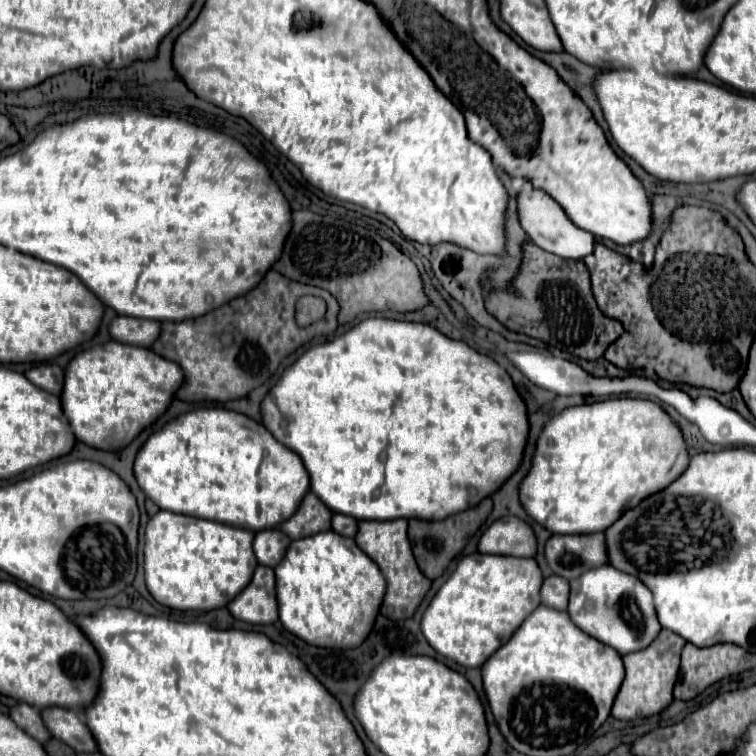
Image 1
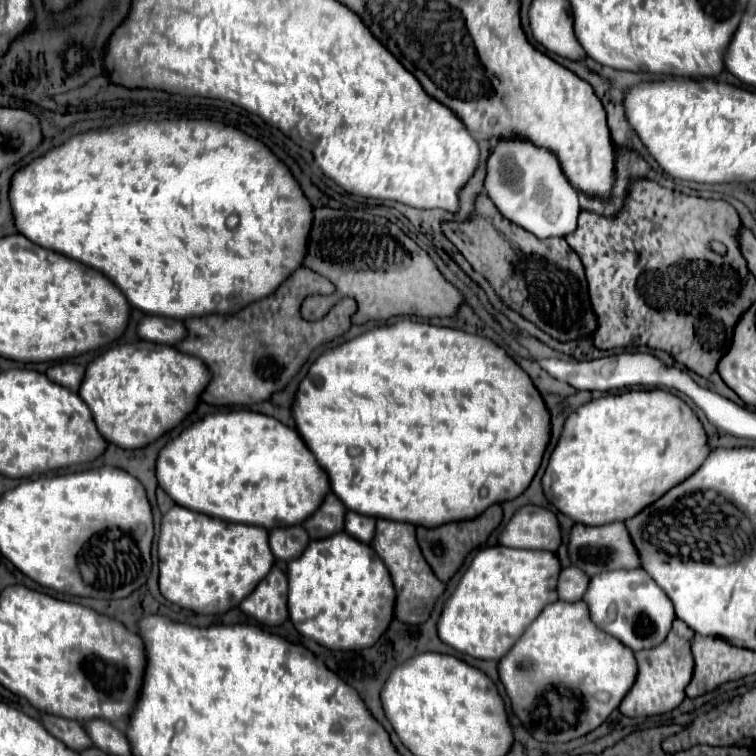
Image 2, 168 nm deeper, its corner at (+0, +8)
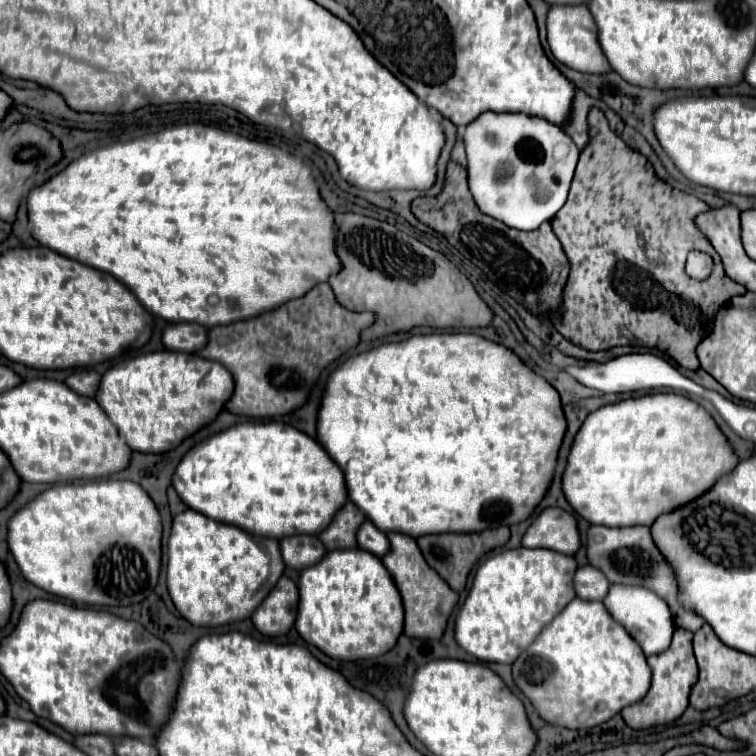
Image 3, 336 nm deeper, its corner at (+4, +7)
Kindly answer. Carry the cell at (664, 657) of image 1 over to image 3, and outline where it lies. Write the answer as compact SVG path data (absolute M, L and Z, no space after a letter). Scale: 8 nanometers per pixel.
M674 637L666 651L662 651L658 655L650 655L646 661L652 671L652 683L650 683L648 693L638 703L628 705L620 711L622 719L632 729L646 729L652 725L662 725L662 723L668 723L668 721L674 721L676 717L680 717L684 713L684 709L688 707L690 689L692 689L694 681L698 679L698 667L696 667L696 659L692 653L692 639Z

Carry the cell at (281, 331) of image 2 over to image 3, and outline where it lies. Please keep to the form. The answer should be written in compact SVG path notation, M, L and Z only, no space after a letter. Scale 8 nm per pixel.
M318 283L312 287L304 297L292 299L272 311L266 311L262 315L256 315L252 319L236 321L224 327L212 327L208 331L208 343L196 355L214 359L222 363L234 377L234 393L226 401L226 411L248 415L248 417L270 417L270 415L284 415L292 409L300 407L306 401L308 389L316 383L320 371L332 363L336 357L352 349L358 339L360 331L372 325L374 315L372 313L352 313L346 311L342 305L336 303L334 293L328 283Z

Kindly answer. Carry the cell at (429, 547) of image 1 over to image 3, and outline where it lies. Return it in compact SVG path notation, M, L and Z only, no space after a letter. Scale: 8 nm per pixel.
M500 525L496 529L486 529L480 533L442 533L442 535L424 535L418 537L418 547L428 561L428 565L454 589L462 591L468 579L468 573L472 565L490 549L504 545L510 539L510 529L506 525Z

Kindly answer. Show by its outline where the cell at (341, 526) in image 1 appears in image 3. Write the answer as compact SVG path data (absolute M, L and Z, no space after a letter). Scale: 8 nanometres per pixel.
M364 521L356 533L356 539L358 539L358 547L382 557L382 553L386 553L388 549L388 541L386 541L386 535L374 527L370 521Z

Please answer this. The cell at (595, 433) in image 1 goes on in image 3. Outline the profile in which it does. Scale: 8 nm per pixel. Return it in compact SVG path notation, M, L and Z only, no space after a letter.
M676 393L630 397L592 411L570 445L562 473L562 493L570 507L592 525L650 525L650 521L674 505L704 493L718 473L726 473L738 457L730 449L714 419L692 399Z

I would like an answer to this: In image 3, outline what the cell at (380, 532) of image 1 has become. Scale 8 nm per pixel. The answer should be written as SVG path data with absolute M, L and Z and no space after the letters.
M386 533L388 541L390 541L390 549L388 553L382 557L382 563L384 567L390 571L400 595L402 595L402 603L404 603L404 633L410 635L410 637L418 637L418 639L440 639L442 633L444 633L444 627L446 627L446 621L448 621L448 615L452 613L452 607L456 605L458 601L458 593L452 591L448 587L448 583L424 561L416 541L404 533Z

